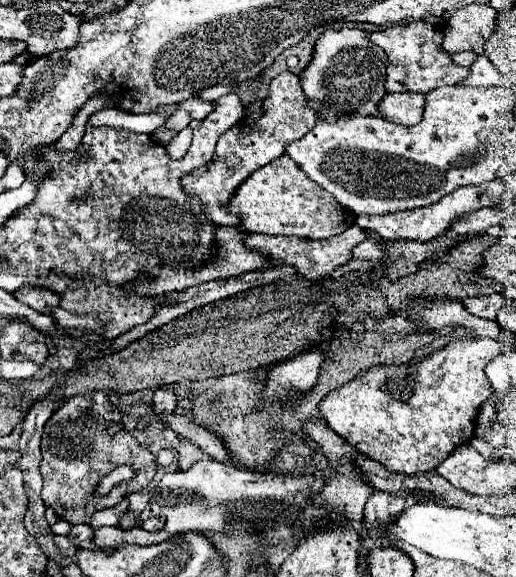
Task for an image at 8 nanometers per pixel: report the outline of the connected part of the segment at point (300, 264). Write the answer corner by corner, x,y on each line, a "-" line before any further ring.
351,225
347,227
341,235
335,235
331,239
307,239
307,237
271,237
271,235
261,235
261,233
253,233
245,239
247,247
251,249
259,249
259,253
277,259
281,265
293,265
299,275
317,281
323,277
329,277
333,273
335,267
347,263
351,259
351,251
353,247
357,247
361,241
365,241
365,233
361,237
361,227

